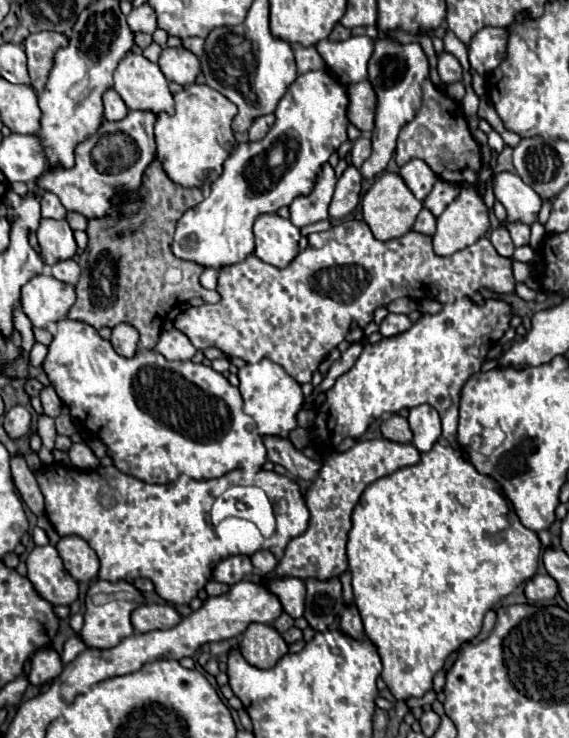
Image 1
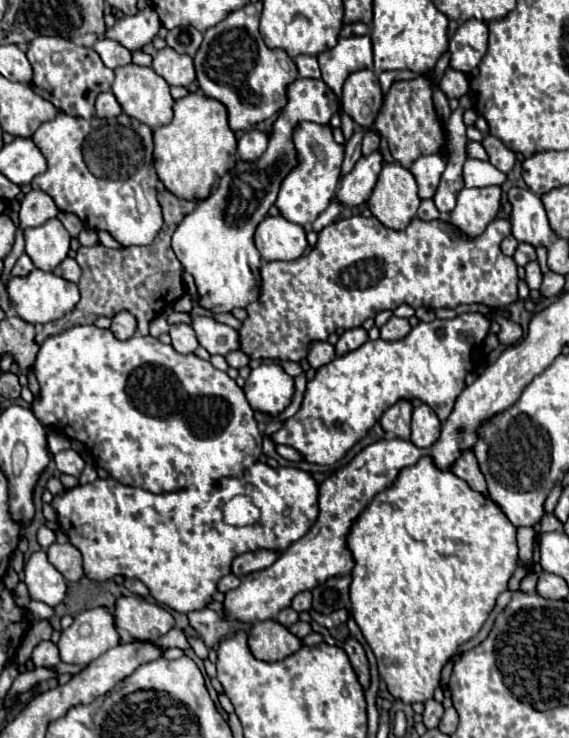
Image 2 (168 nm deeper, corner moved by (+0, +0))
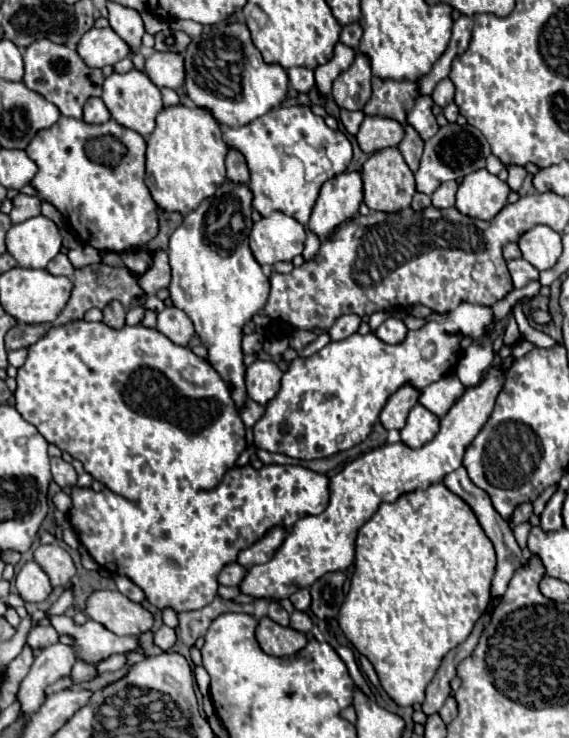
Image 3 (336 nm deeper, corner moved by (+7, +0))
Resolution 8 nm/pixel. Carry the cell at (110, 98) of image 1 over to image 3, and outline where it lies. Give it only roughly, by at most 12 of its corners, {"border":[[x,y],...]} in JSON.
{"border":[[101,98],[87,100],[83,120],[105,124],[111,118]]}

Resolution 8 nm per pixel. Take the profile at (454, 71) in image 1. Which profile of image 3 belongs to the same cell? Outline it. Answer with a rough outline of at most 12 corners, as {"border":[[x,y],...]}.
{"border":[[449,78],[435,86],[433,102],[445,108],[453,102],[455,86]]}

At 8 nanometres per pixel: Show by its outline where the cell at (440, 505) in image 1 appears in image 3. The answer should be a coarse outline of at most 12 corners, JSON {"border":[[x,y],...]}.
{"border":[[443,484],[359,530],[337,622],[399,706],[485,612],[495,550]]}

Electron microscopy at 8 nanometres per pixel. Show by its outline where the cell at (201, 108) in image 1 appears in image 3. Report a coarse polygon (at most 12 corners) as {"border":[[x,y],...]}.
{"border":[[163,108],[145,184],[187,216],[225,182],[229,148],[209,110]]}

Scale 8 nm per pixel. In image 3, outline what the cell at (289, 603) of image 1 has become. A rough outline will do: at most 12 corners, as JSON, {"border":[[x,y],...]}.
{"border":[[309,588],[289,596],[297,610],[307,612],[311,606]]}

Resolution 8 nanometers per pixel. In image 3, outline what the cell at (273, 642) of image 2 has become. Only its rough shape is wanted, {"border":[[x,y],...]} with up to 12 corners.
{"border":[[265,616],[257,642],[271,656],[291,656],[307,636],[279,626]]}

